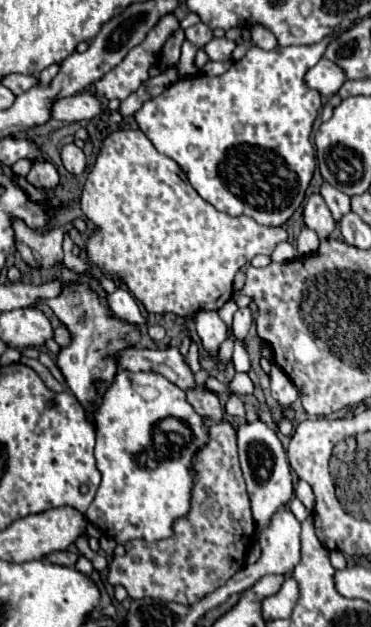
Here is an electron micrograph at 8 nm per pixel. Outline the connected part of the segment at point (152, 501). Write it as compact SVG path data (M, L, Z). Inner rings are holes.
M120 371L114 377L108 391L104 393L102 405L96 409L94 425L96 425L94 457L102 473L102 483L98 487L98 493L90 509L86 511L88 521L96 525L102 531L102 535L114 539L120 545L132 539L158 541L158 539L170 537L174 533L172 531L174 521L184 517L190 511L190 493L194 487L192 461L196 453L202 451L208 443L206 419L198 415L194 407L186 401L186 393L180 391L180 387L176 387L174 383L168 383L168 379L164 379L162 375Z

